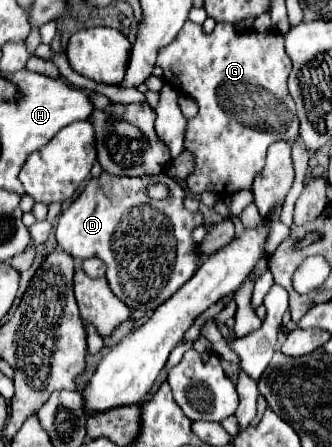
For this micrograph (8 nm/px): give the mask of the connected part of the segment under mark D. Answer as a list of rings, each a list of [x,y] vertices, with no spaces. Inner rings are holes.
[[[103,172],[99,178],[91,178],[81,196],[73,200],[71,206],[61,214],[55,232],[57,242],[73,258],[101,258],[107,266],[107,280],[113,294],[129,308],[153,310],[169,300],[201,264],[201,254],[197,252],[199,244],[193,240],[193,230],[203,226],[203,216],[187,212],[183,208],[183,198],[183,186],[167,174],[127,178]],[[149,180],[165,180],[171,192],[169,198],[147,198],[145,188]],[[141,254],[145,254],[145,258],[141,258]],[[143,260],[147,266],[143,266]],[[157,274],[161,274],[159,284],[155,284]]]

